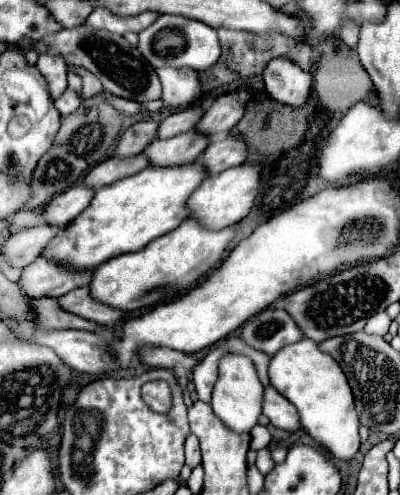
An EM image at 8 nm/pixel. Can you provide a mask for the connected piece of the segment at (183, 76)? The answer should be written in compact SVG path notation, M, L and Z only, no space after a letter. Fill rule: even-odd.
M164 67L156 69L160 81L162 81L162 101L164 107L186 107L202 97L202 87L198 81L198 73L194 69L182 67Z

